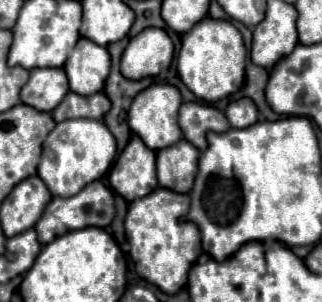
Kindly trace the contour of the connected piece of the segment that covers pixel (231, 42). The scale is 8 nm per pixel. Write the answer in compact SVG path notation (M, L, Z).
M205 16L199 24L195 24L195 28L191 28L191 32L183 34L177 70L183 84L199 100L217 102L241 88L245 74L245 58L247 50L241 32L229 20L215 20L211 16Z

